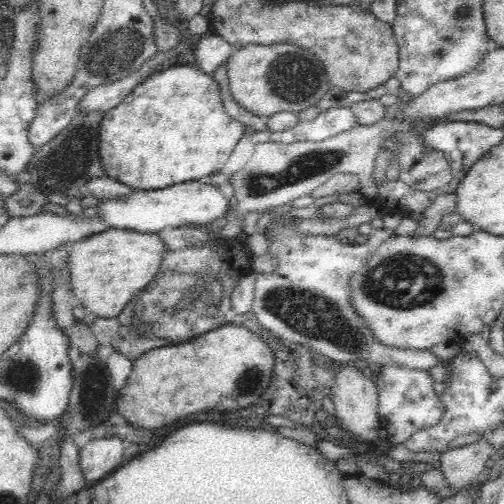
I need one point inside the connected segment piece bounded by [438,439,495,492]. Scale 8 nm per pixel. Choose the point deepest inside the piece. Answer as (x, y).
(460, 466)

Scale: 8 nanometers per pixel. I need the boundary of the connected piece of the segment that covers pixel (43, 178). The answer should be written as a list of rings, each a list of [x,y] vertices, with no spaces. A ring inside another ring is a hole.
[[[77,110],[70,124],[48,144],[35,151],[26,164],[25,179],[34,189],[42,192],[44,197],[48,197],[48,202],[57,209],[75,198],[80,186],[91,181],[90,178],[102,178],[106,175],[99,155],[99,130],[103,114],[104,112],[99,112],[99,110],[92,110],[92,112]]]

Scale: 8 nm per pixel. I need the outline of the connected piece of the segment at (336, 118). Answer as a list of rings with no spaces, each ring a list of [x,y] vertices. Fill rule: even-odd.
[[[334,107],[320,113],[314,120],[300,121],[294,128],[271,132],[272,142],[320,142],[328,137],[350,130],[357,125],[355,115],[349,109]]]

